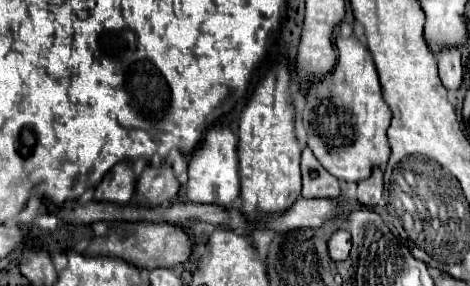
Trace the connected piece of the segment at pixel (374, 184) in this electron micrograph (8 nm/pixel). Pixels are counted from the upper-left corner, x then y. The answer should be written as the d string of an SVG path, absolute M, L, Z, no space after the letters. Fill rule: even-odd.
M374 170L366 182L358 182L358 202L364 208L374 208L382 198L382 188L382 170Z

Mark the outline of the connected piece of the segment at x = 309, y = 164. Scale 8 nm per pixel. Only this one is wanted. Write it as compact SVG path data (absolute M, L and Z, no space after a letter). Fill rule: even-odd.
M310 148L302 150L302 198L310 196L340 196L338 178L334 178L312 154Z

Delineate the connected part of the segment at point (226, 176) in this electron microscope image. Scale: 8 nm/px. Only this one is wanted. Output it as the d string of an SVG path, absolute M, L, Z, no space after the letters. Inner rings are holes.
M216 124L208 130L202 148L192 154L188 164L188 184L186 198L194 204L216 204L226 210L232 208L234 200L240 194L240 178L238 178L238 154L236 154L236 134L230 132L228 126Z

